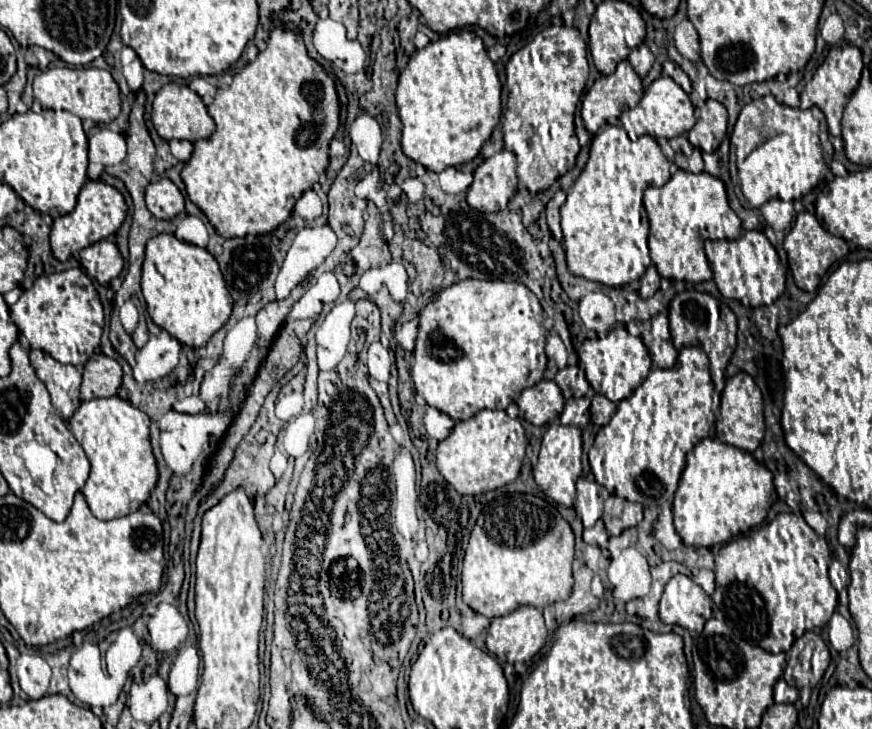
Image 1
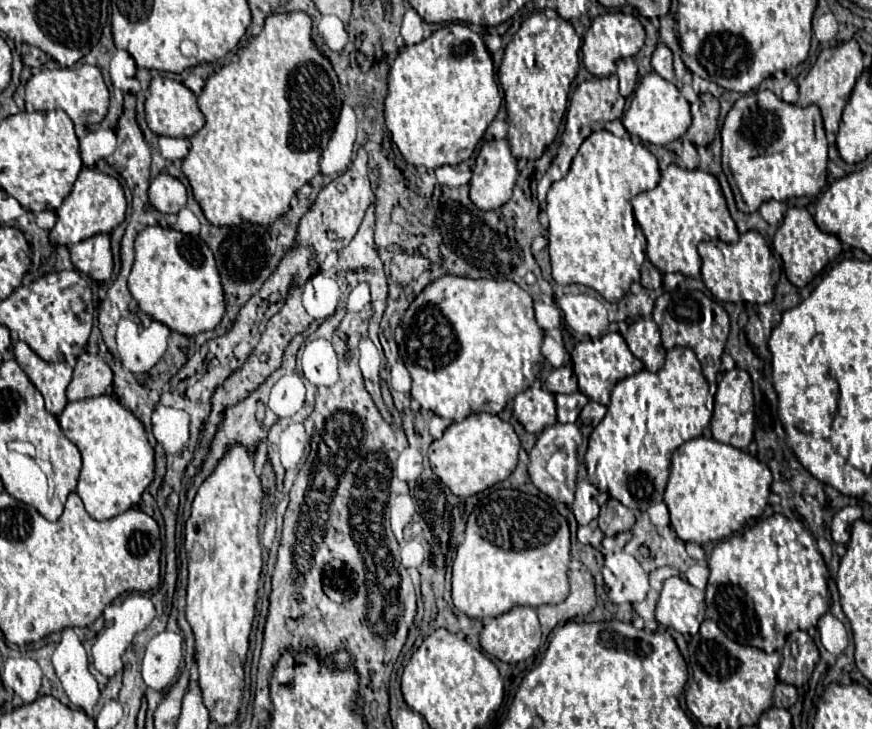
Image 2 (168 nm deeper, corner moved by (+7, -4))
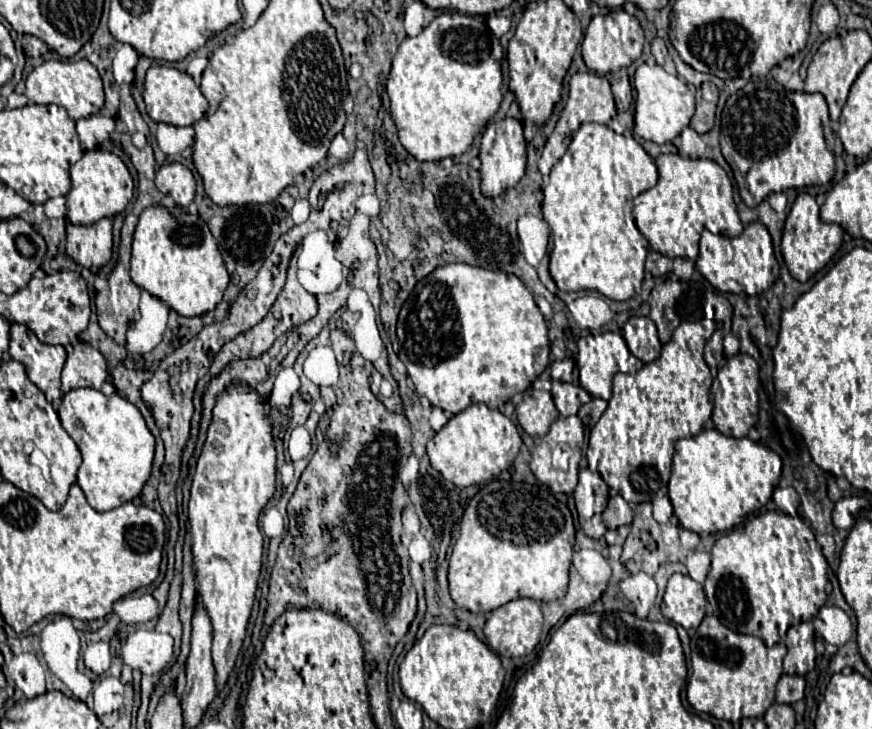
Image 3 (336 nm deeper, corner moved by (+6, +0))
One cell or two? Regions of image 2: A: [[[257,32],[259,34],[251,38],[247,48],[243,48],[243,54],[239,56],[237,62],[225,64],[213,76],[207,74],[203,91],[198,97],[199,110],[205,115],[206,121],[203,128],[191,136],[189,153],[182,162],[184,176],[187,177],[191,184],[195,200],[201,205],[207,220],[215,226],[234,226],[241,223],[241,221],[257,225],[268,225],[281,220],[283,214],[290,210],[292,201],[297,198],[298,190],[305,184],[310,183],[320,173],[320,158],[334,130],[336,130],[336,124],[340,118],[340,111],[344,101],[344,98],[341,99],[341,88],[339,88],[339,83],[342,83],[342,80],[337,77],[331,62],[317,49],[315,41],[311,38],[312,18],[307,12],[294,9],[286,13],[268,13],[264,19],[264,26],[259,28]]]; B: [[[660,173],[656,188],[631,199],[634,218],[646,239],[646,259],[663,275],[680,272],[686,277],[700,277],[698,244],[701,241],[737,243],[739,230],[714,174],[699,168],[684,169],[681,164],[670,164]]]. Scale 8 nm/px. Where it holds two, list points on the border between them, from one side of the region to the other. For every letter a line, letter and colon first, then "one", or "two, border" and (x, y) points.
A: one
B: one

